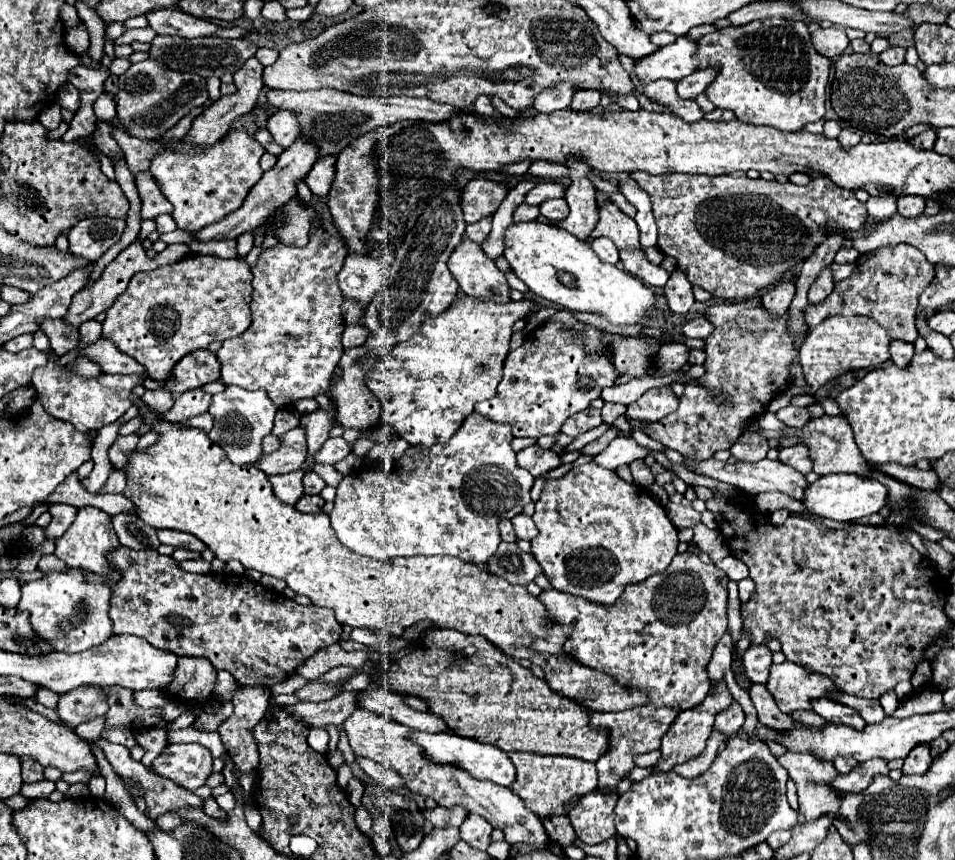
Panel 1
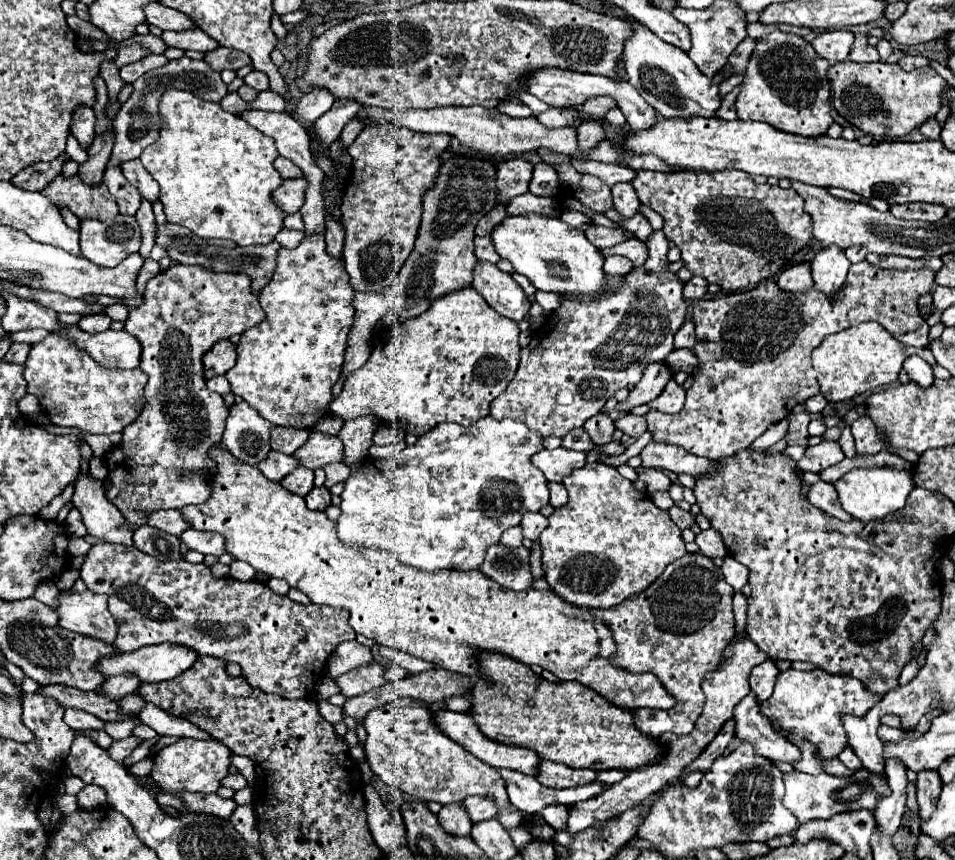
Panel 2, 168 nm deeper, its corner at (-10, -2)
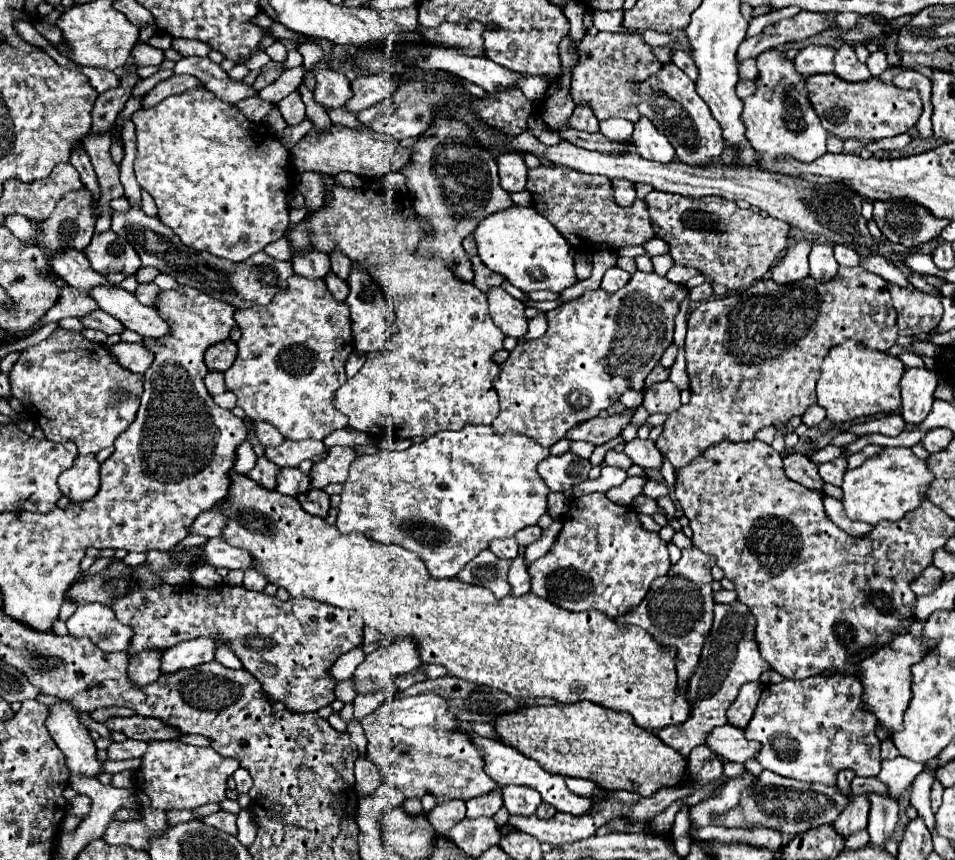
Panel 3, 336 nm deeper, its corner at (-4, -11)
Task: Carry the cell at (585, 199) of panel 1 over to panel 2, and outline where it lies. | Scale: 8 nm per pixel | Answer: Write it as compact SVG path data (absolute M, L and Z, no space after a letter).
M590 119L584 121L578 127L578 139L580 139L580 151L590 151L590 147L594 147L594 143L602 141L606 137L604 131L604 123L598 119Z

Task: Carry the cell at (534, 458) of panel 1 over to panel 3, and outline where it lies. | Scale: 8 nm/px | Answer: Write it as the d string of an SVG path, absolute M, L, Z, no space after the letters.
M566 452L562 456L548 456L538 464L538 474L546 482L546 486L552 492L566 492L574 484L580 484L588 478L590 472L590 462Z

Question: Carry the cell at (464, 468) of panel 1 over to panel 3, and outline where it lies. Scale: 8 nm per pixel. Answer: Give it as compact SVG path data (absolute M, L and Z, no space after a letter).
M464 426L458 432L450 432L450 430L442 430L436 432L434 436L426 438L424 442L412 444L408 450L402 452L388 452L388 450L380 450L372 456L360 456L348 472L348 480L344 482L344 490L342 490L342 502L338 506L338 516L336 516L336 528L340 534L350 534L350 532L360 532L364 536L368 536L374 542L386 542L386 544L396 544L402 546L410 552L414 552L416 556L420 556L420 560L426 564L428 572L432 578L456 578L458 572L474 558L478 556L482 550L488 548L488 544L496 538L510 538L514 536L518 530L538 524L540 516L546 512L546 496L548 496L548 486L544 484L544 480L538 476L536 466L538 462L542 462L546 456L550 454L548 448L536 444L536 440L524 436L524 434L516 434L516 432L506 432L506 434L496 434L492 430L492 426Z

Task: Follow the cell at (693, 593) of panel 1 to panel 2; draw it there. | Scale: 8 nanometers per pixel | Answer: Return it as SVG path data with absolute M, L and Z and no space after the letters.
M702 551L686 553L666 567L666 571L642 593L612 609L592 609L612 629L618 651L612 657L616 667L632 673L654 673L674 695L676 707L668 711L636 709L634 723L650 739L666 731L690 733L694 719L702 711L702 675L718 663L718 651L734 637L732 613L734 589L724 581L720 567Z

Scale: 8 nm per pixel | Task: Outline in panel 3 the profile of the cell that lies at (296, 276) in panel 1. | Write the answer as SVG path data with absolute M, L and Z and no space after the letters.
M300 274L288 278L288 288L278 292L268 306L256 306L236 312L236 322L242 332L238 340L236 362L224 372L226 386L236 394L240 406L254 422L270 422L284 438L322 440L336 428L348 426L344 414L334 410L332 396L346 382L344 364L354 352L352 318L346 304L334 300L324 280L308 280Z

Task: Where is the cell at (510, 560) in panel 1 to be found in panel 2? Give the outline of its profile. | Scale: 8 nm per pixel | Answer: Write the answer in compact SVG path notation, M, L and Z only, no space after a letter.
M496 543L486 551L484 563L478 567L486 577L500 583L504 589L510 591L524 591L532 587L534 577L530 575L528 565L530 551L526 547L506 547Z

